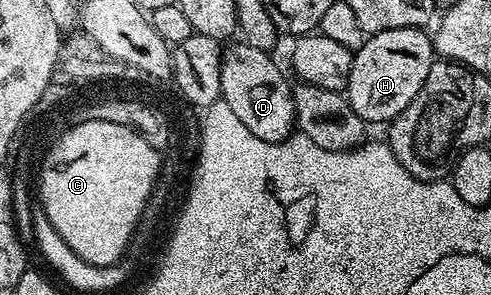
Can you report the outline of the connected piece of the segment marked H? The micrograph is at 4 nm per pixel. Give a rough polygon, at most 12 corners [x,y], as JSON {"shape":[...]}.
{"shape":[[429,31],[373,33],[344,95],[365,122],[389,122],[436,59]]}

